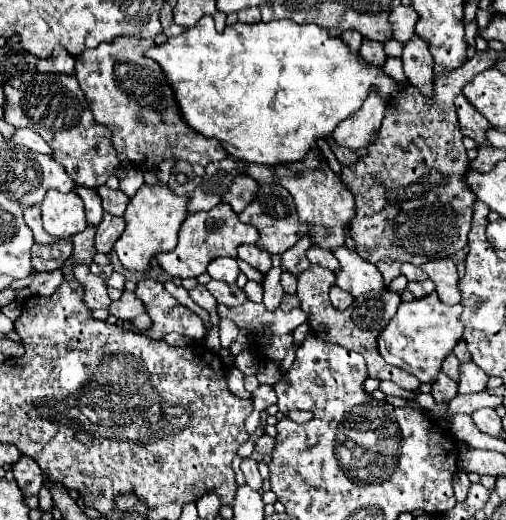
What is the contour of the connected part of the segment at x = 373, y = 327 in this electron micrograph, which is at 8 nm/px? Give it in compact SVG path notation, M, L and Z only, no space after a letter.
M310 266L308 270L304 270L298 276L296 296L300 300L300 308L308 314L308 324L312 328L312 334L328 344L338 344L338 346L344 346L348 350L362 354L366 358L366 368L368 368L370 378L376 378L380 382L390 380L404 390L418 390L420 382L414 376L410 376L408 372L404 372L402 368L386 364L376 348L378 334L382 332L382 328L386 328L386 324L392 320L392 316L396 314L396 310L400 306L400 296L390 290L382 292L382 296L360 296L350 308L340 312L340 310L334 310L328 300L328 292L332 286L336 286L336 274L330 272L328 268Z

